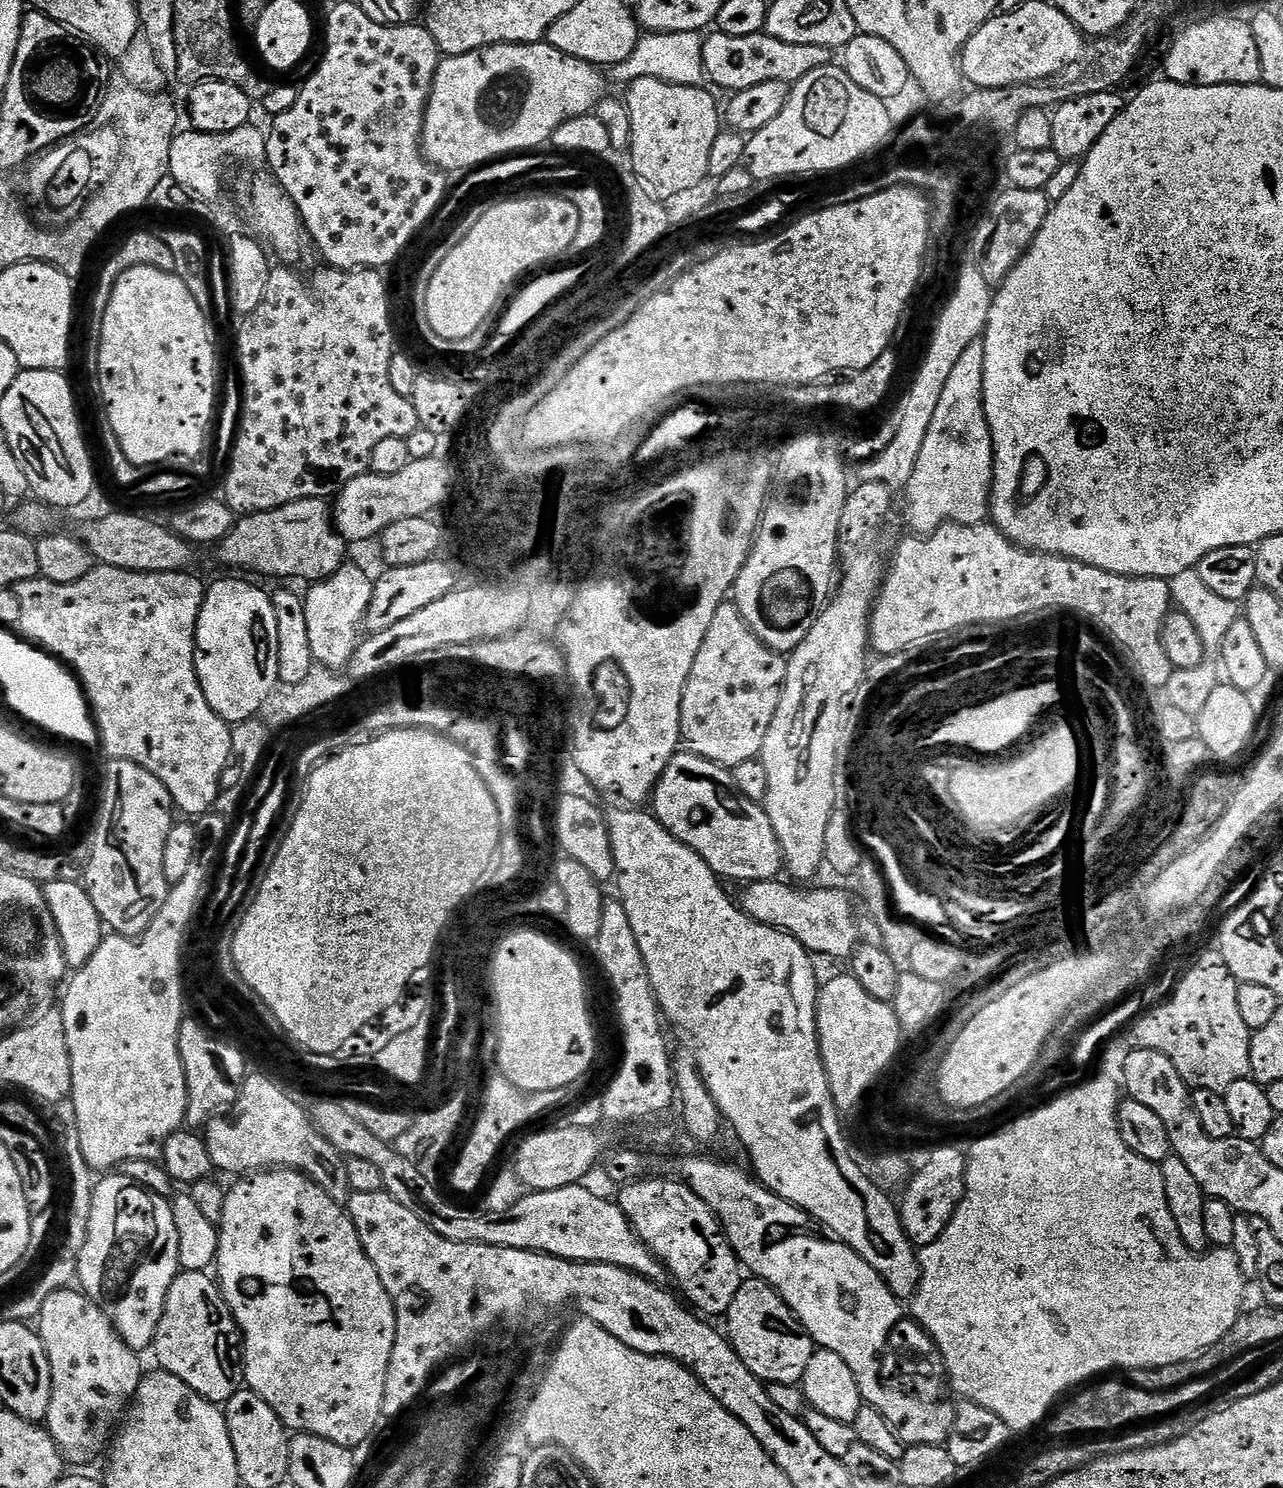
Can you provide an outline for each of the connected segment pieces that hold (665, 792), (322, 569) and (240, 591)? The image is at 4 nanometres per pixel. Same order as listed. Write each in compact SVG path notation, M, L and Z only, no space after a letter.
M691 750L677 751L676 757L670 761L662 778L656 783L655 800L654 815L661 826L696 851L715 870L716 875L725 881L775 881L781 875L780 867L785 867L786 861L779 834L770 822L763 803L751 800L737 789L733 769L723 768L718 762Z
M321 498L295 500L274 510L240 516L230 534L215 545L214 552L232 568L245 568L260 576L293 576L315 582L330 578L346 563L349 545L334 526L329 501Z
M216 580L213 584L207 585L202 602L202 610L198 618L196 627L196 677L202 686L202 694L206 694L206 702L210 702L210 710L218 714L218 718L225 720L229 726L235 726L253 719L259 713L260 707L270 692L274 691L280 684L280 675L278 674L278 622L274 619L274 606L272 597L266 591L263 592L256 584L251 584L248 580Z

